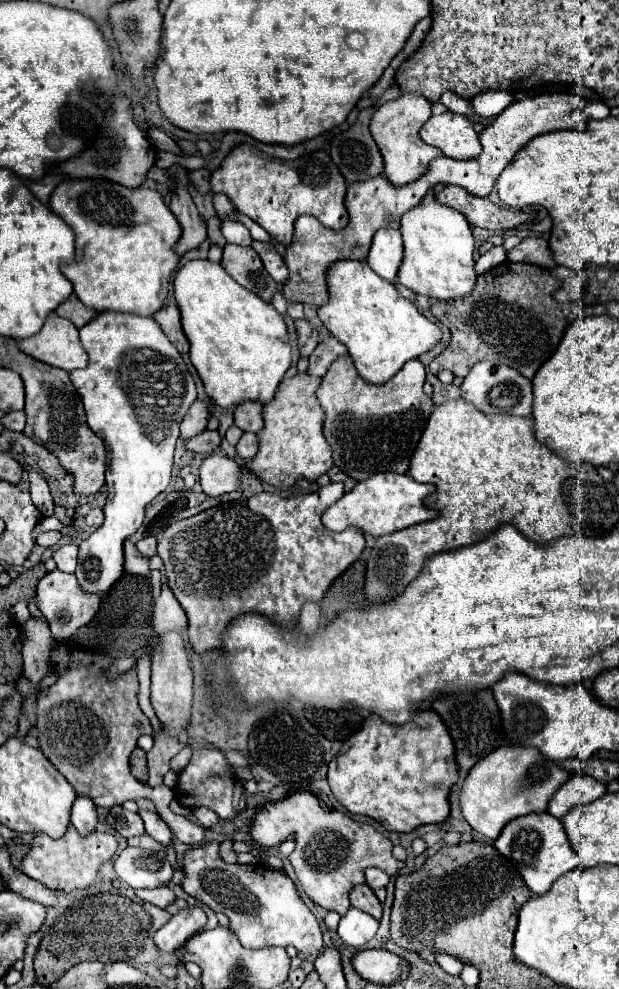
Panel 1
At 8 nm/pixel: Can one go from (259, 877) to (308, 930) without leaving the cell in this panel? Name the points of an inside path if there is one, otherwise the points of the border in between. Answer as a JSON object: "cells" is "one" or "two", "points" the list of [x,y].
{"cells":"one","points":[[267,897]]}

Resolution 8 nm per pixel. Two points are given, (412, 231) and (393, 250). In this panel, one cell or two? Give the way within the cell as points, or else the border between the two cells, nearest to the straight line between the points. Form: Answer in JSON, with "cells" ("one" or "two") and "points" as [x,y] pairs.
{"cells":"two","points":[[395,283],[401,266],[401,261],[404,261],[403,236],[399,229]]}

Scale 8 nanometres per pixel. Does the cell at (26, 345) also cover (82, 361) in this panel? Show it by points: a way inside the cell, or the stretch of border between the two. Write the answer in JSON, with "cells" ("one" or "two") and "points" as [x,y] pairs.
{"cells":"one","points":[[40,342]]}

